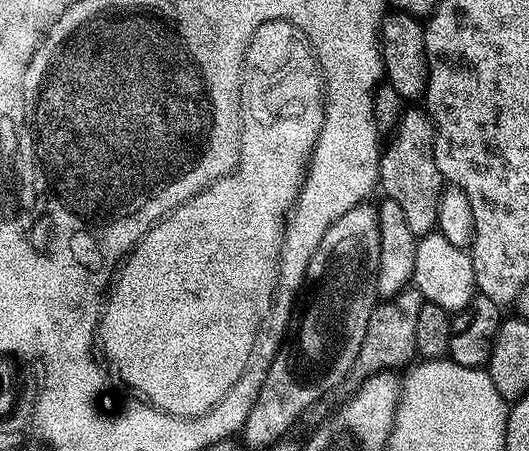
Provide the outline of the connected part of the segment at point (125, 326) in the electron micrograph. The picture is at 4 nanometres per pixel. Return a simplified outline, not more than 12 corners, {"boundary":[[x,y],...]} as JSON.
{"boundary":[[262,22],[236,176],[128,253],[98,344],[206,413],[273,311],[324,125],[308,35]]}

